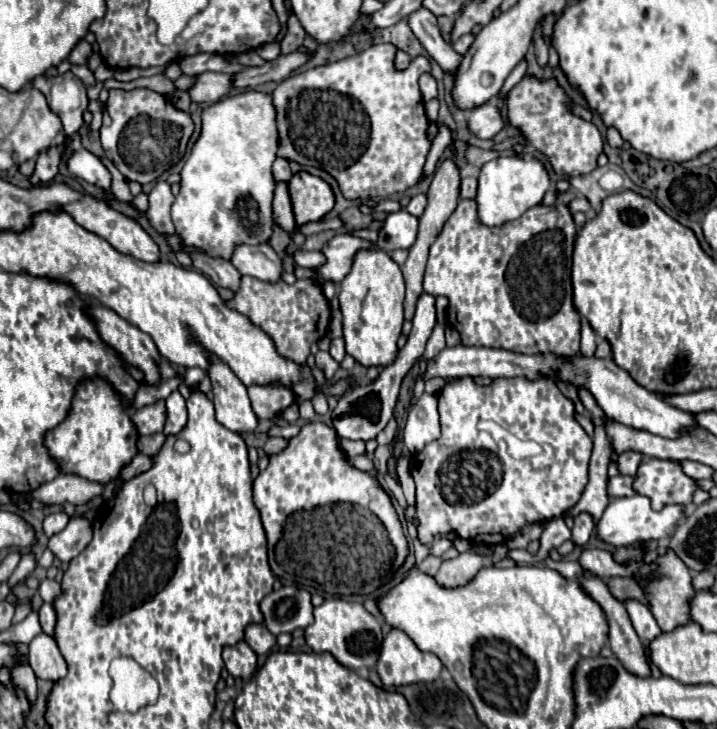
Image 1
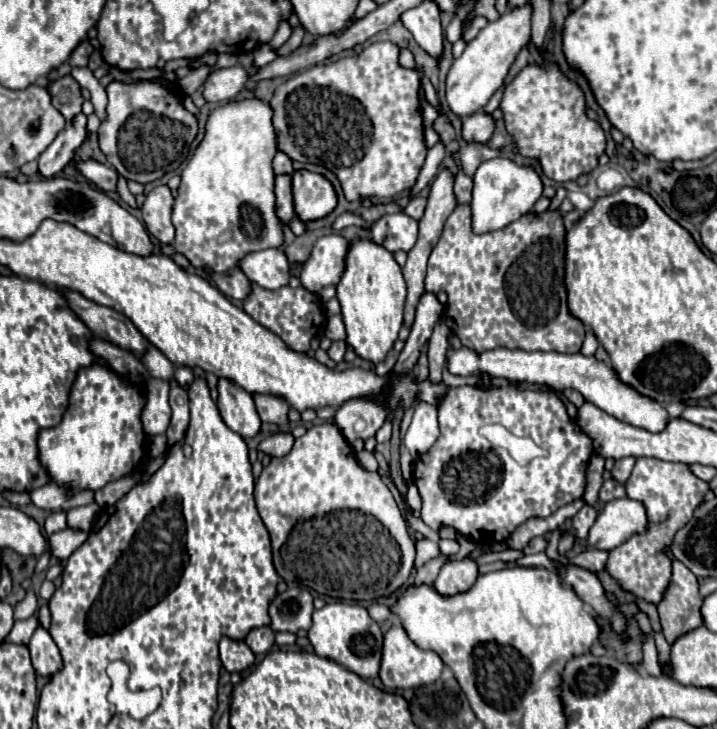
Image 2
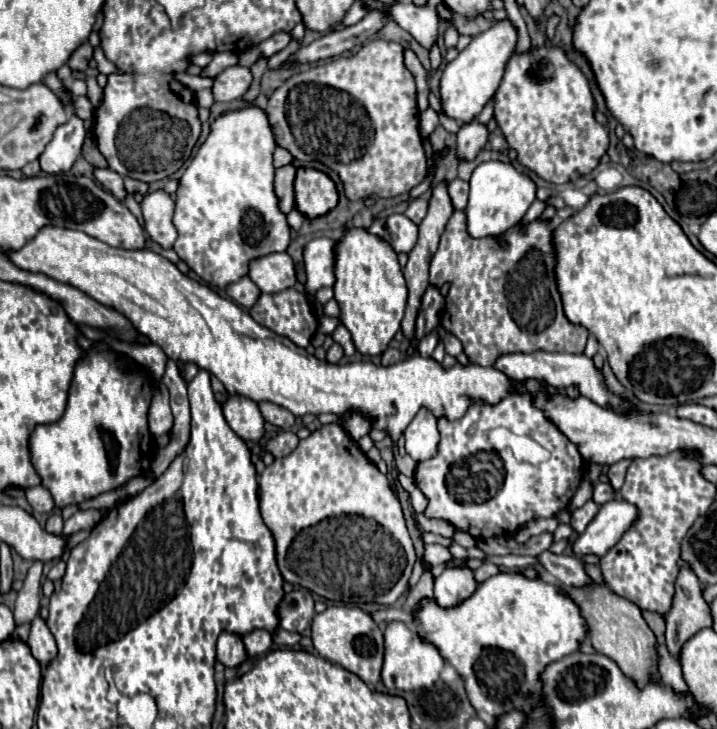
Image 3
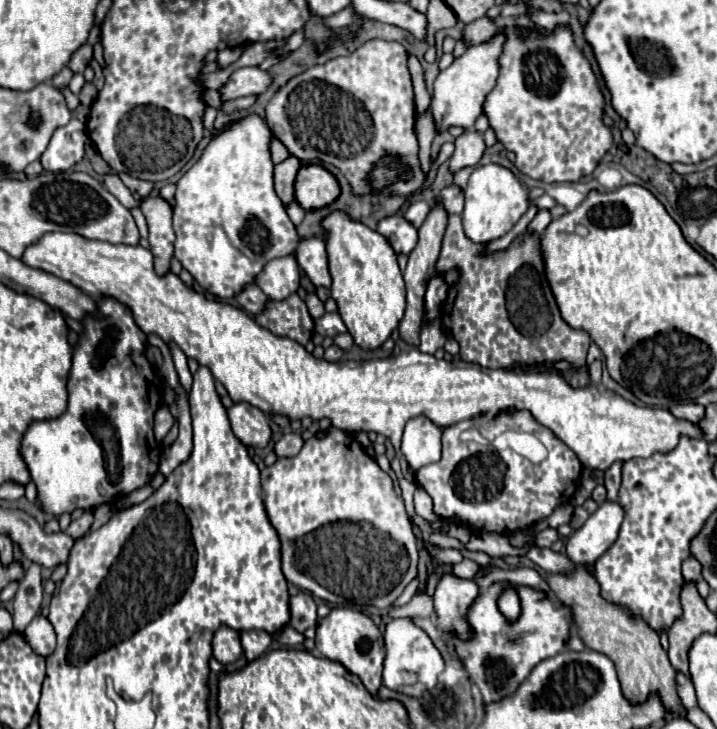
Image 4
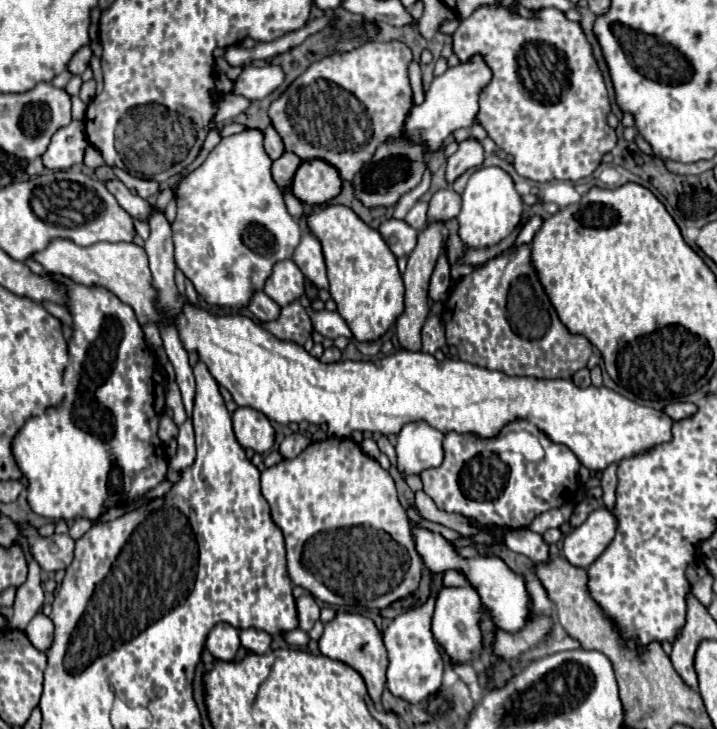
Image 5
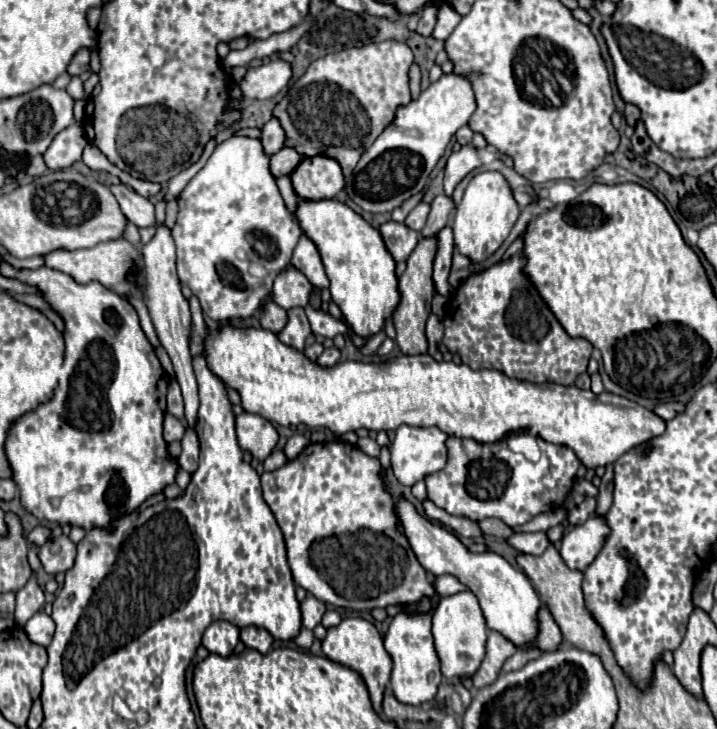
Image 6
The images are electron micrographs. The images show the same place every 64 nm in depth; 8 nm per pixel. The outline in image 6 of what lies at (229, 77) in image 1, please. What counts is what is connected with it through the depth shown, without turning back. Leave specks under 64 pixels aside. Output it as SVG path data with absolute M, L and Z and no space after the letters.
M272 60L258 68L248 68L240 88L248 100L274 98L292 78L292 66L286 60Z

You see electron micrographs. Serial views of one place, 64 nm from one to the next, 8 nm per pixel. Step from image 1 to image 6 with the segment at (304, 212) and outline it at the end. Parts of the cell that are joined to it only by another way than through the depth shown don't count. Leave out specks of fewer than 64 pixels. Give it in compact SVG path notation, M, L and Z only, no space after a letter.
M308 156L290 176L296 194L304 200L334 198L344 188L344 174L330 156Z

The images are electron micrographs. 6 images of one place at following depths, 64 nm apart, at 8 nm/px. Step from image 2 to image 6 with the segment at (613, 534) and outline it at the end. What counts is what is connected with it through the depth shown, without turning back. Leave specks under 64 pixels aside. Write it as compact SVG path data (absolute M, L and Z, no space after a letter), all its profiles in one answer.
M592 516L582 526L574 526L562 540L560 556L572 570L584 570L604 546L608 526L604 518Z

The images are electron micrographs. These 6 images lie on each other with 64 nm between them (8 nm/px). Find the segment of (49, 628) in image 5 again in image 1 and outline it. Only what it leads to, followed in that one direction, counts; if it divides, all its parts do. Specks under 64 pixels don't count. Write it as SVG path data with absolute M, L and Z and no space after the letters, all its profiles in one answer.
M40 632L30 644L28 644L28 662L34 670L34 674L42 680L60 680L66 676L66 660L60 654L56 642L52 636Z

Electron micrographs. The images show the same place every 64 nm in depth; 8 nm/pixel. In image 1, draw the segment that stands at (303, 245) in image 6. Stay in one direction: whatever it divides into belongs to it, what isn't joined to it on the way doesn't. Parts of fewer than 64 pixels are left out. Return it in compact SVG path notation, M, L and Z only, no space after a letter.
M336 234L320 250L326 262L318 268L296 268L296 278L308 278L318 284L324 284L324 282L338 284L350 272L354 254L362 248L376 248L376 246L352 234Z

